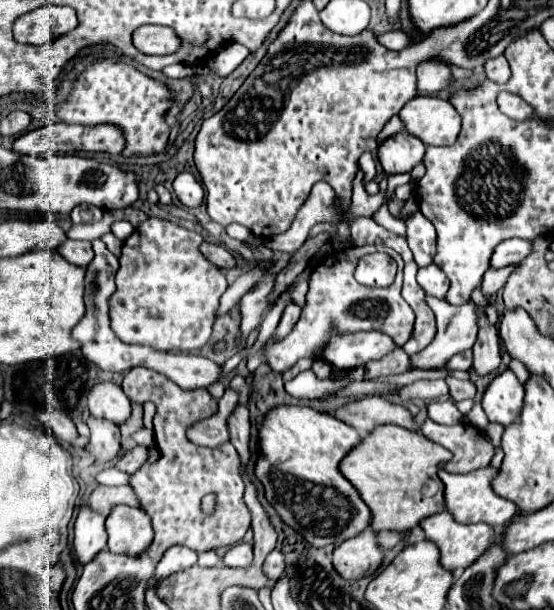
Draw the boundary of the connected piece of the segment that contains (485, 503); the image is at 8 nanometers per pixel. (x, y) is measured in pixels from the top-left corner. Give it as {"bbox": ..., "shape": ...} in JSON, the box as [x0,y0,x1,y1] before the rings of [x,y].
{"bbox":[439,466,515,528],"shape":[[[485,466],[471,470],[467,474],[449,474],[445,470],[439,470],[439,478],[445,486],[445,510],[451,512],[451,516],[461,524],[473,524],[473,522],[485,522],[493,528],[503,528],[515,514],[515,504],[509,500],[499,498],[491,490],[491,478],[497,474],[495,468]]]}

